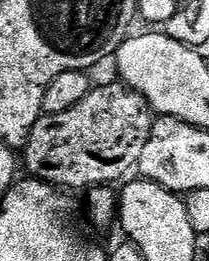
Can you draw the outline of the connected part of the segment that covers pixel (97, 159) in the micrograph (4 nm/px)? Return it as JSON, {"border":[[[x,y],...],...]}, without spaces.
{"border":[[[117,82],[110,86],[92,88],[77,105],[71,106],[64,113],[50,113],[40,117],[22,149],[23,167],[24,164],[28,167],[29,177],[42,180],[60,190],[91,190],[97,186],[111,185],[111,180],[123,181],[129,175],[127,172],[131,168],[133,171],[140,163],[146,138],[150,138],[153,119],[154,113],[148,99],[127,84]]]}

